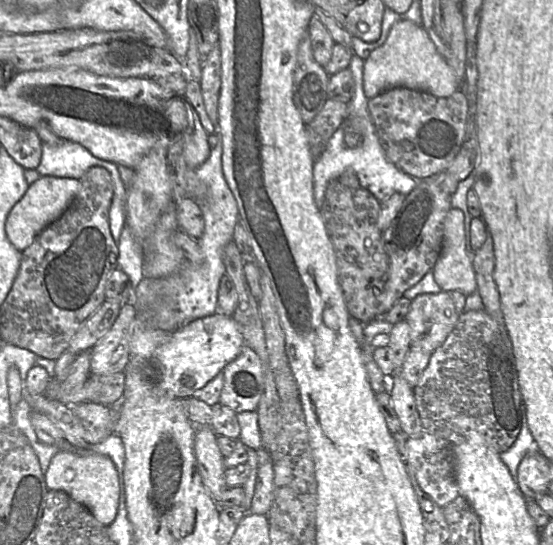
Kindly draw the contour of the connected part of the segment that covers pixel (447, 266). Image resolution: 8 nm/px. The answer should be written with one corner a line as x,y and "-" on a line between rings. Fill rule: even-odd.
451,208
444,221
442,250
433,268
436,283
442,291
459,291
468,296
477,291
477,282
472,260
465,248
464,214
461,210

